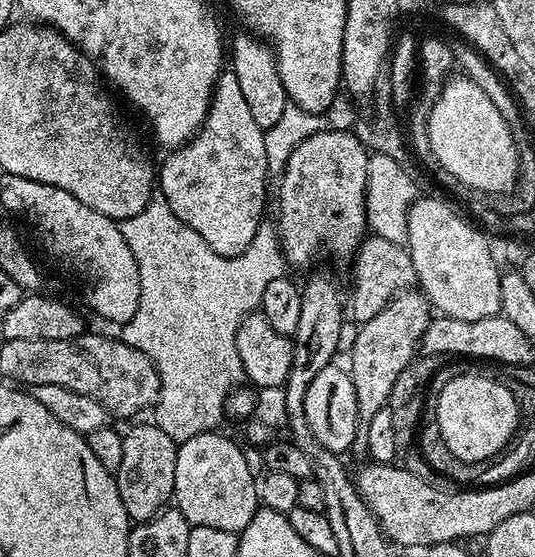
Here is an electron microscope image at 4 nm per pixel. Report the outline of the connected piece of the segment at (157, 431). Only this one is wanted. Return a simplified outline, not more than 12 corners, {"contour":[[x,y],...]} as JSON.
{"contour":[[147,421],[123,434],[116,472],[135,524],[174,498],[178,444]]}

